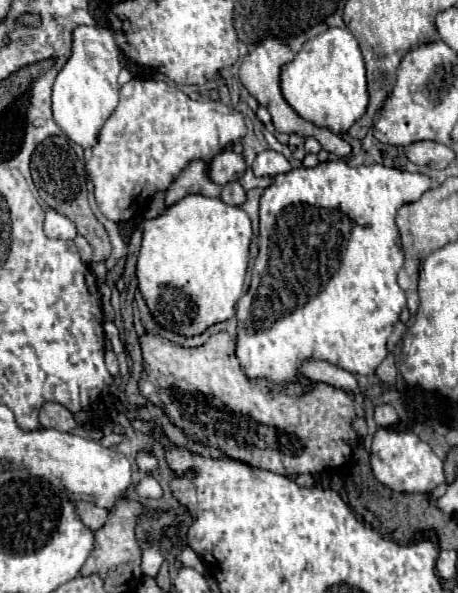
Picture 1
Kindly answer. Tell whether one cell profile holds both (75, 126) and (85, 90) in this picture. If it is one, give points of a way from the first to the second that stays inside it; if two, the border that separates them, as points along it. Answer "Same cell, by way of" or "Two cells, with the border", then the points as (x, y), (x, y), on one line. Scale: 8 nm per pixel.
Same cell, by way of (77, 130), (87, 123)

